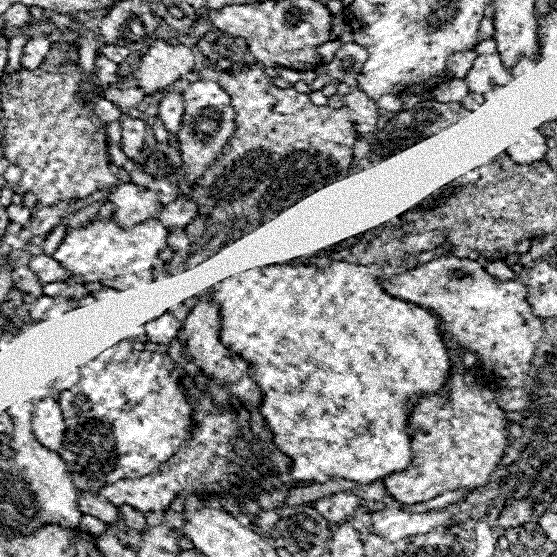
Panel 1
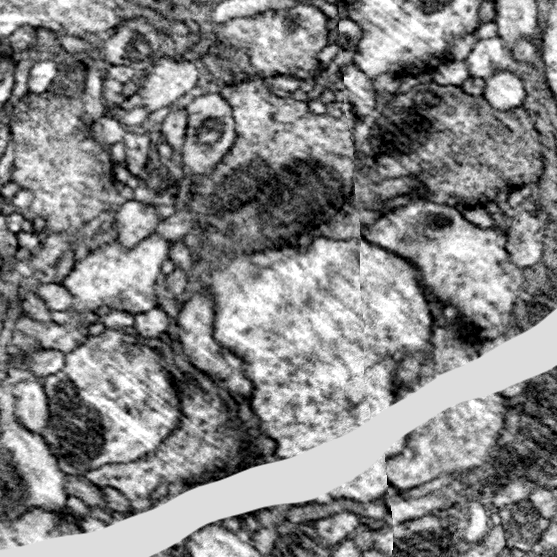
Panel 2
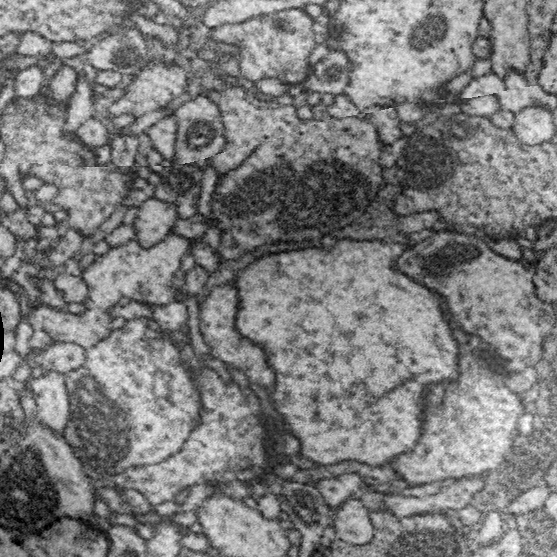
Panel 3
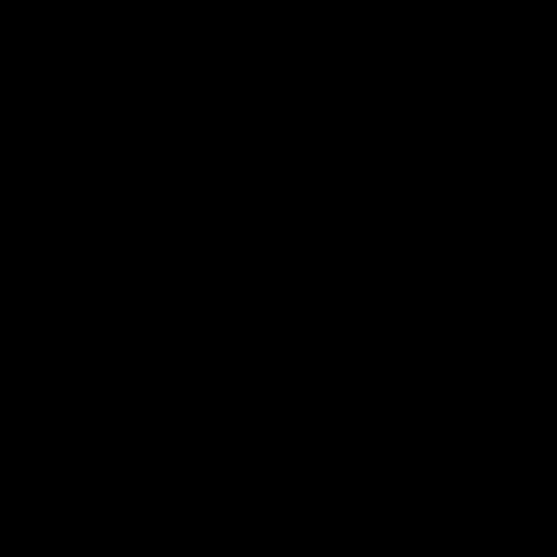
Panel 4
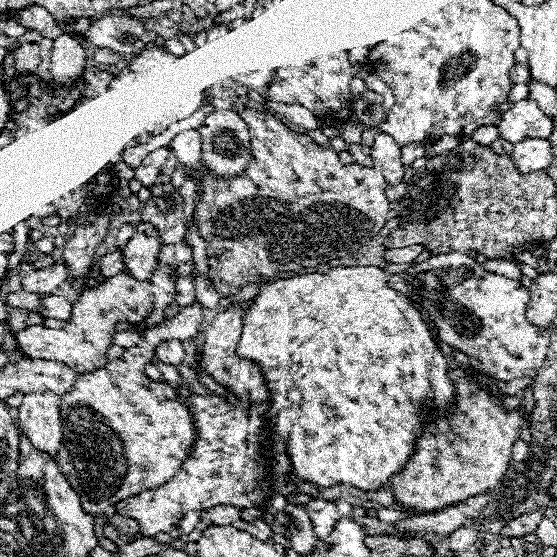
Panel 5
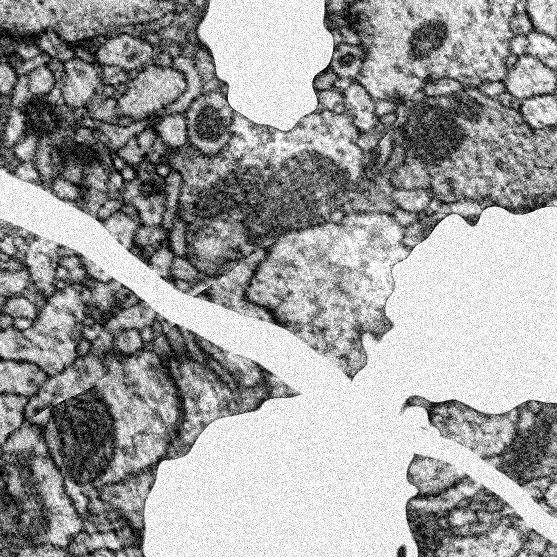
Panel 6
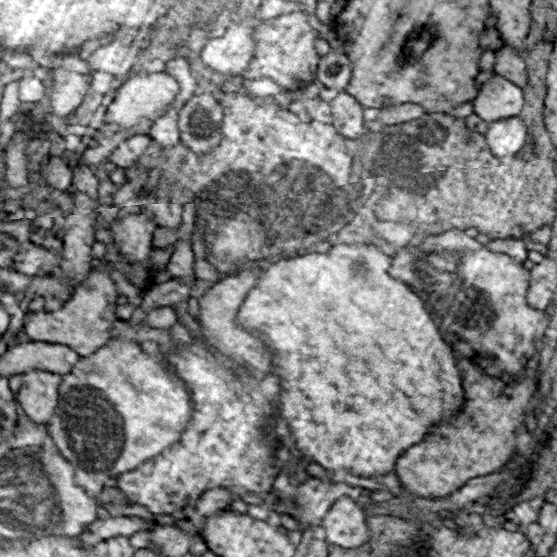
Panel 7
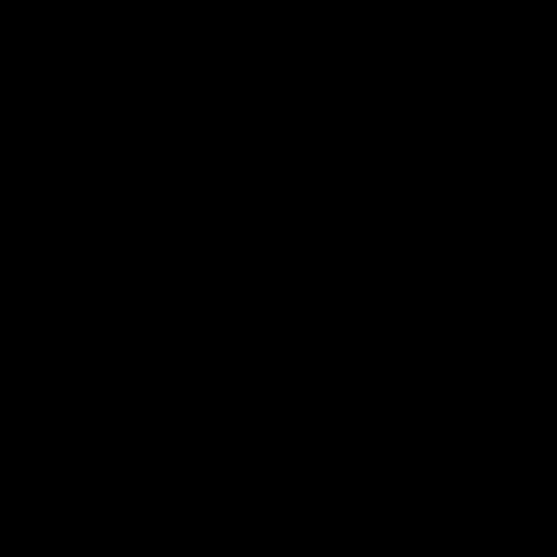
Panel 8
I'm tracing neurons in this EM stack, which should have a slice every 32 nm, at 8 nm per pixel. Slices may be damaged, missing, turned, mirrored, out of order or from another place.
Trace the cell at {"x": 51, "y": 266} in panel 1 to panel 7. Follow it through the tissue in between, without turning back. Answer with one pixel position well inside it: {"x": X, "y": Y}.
{"x": 43, "y": 287}

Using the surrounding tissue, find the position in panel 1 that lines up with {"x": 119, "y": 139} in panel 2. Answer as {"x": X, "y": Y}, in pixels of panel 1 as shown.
{"x": 113, "y": 120}

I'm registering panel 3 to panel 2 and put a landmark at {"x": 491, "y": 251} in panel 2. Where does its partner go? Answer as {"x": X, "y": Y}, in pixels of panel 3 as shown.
{"x": 519, "y": 284}

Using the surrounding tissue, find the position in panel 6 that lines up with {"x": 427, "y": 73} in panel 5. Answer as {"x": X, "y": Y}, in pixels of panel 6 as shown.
{"x": 402, "y": 35}

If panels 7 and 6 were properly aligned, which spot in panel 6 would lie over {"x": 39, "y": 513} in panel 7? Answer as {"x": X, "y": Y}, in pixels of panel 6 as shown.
{"x": 25, "y": 525}

